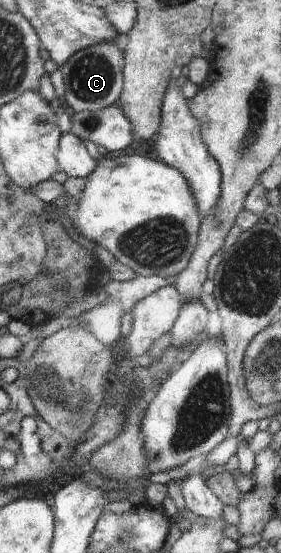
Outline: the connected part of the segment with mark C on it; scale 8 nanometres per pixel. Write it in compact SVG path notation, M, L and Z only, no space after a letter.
M105 42L78 51L60 68L64 82L64 105L72 112L96 112L119 105L124 92L126 55L117 42Z

